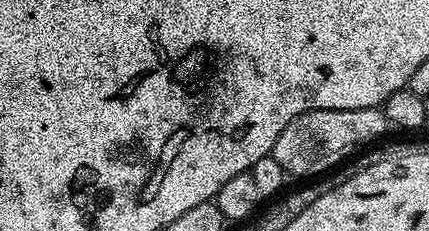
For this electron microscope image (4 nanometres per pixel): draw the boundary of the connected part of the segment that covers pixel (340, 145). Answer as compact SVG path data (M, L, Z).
M383 108L375 109L311 109L302 115L295 117L278 135L278 139L272 148L271 157L283 167L285 174L292 177L308 177L304 179L316 179L337 167L343 166L347 157L355 158L361 151L367 150L384 132L389 132L390 126Z

